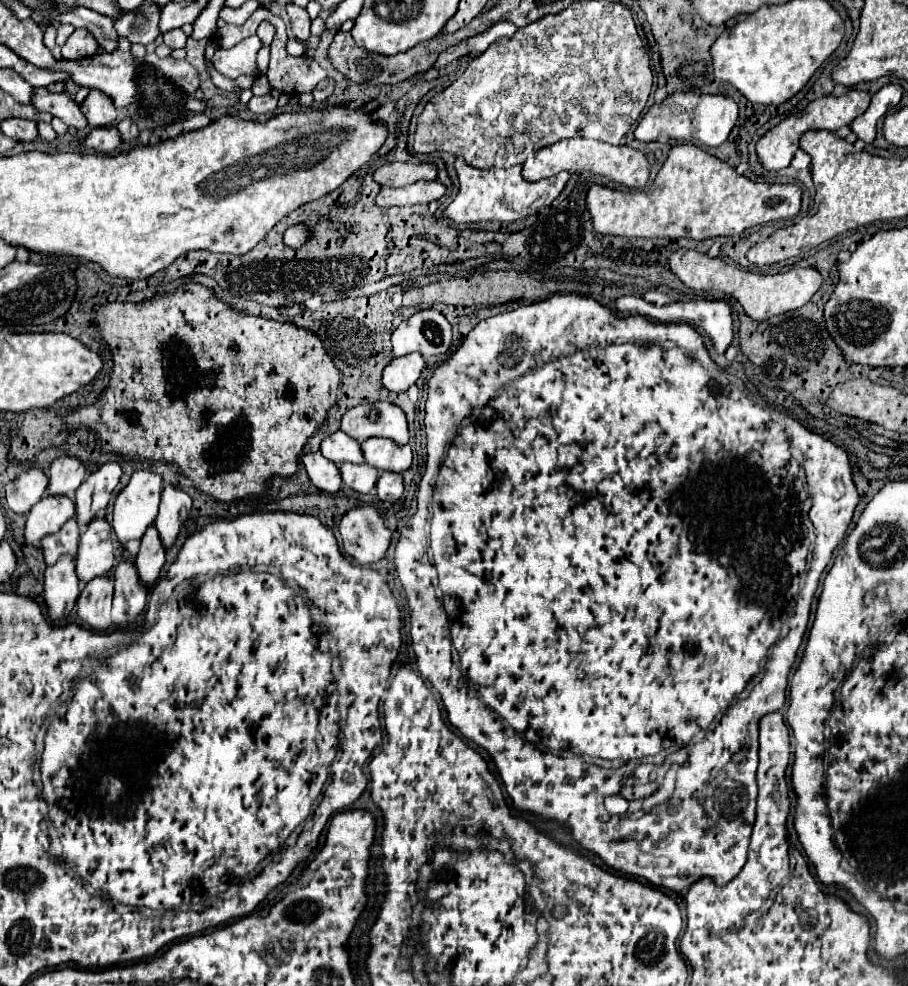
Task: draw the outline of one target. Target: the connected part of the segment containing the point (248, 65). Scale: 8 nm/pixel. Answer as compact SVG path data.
M257 35L244 38L240 44L236 44L230 50L218 48L212 58L212 64L220 74L228 78L238 78L238 76L256 78L258 76L256 55L261 46L262 43Z

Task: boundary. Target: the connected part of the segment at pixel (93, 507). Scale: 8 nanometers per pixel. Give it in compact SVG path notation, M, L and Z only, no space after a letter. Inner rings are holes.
M108 462L82 482L76 490L76 520L80 528L86 528L104 512L120 476L122 468L116 462Z

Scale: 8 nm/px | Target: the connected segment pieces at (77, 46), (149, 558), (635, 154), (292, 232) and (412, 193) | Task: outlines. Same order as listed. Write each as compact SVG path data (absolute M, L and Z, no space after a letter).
M76 28L70 34L70 38L66 40L66 44L62 46L62 58L68 58L68 60L92 58L94 54L98 54L98 50L100 50L100 46L88 30Z
M150 526L142 538L142 544L140 544L140 550L138 550L138 556L134 562L140 582L144 586L156 584L164 562L166 562L166 550L158 538L158 530L154 526Z
M570 138L570 140L560 140L552 146L544 146L544 148L532 152L522 166L522 178L524 180L542 180L542 178L550 178L562 170L574 172L574 174L592 172L594 176L604 176L624 188L644 188L648 182L650 164L642 152L632 150L628 146L612 146L612 144L604 144L598 140Z
M300 222L300 224L290 226L290 228L284 232L284 244L290 246L290 248L294 248L294 250L298 250L298 248L304 246L304 242L308 242L310 236L312 236L312 234L310 234L310 228L308 228L304 222Z
M420 180L402 188L382 188L376 204L378 206L412 206L412 204L430 204L432 200L442 198L446 188L438 180Z

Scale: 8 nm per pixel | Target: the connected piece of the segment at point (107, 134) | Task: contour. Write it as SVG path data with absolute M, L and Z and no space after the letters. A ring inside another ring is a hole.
M112 126L112 130L92 130L84 140L82 146L86 150L94 150L94 152L102 152L102 154L112 154L118 146L120 146L120 136L116 126Z

